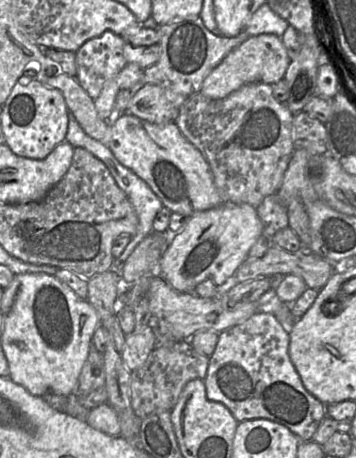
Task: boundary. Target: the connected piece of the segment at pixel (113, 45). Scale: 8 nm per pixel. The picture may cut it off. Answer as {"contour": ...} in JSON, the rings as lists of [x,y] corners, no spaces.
{"contour":[[[110,30],[87,40],[76,52],[79,84],[95,100],[106,82],[126,65],[124,39]]]}

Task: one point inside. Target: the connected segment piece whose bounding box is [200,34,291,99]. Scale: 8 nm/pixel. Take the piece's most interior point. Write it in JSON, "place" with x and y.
{"place":[263,58]}

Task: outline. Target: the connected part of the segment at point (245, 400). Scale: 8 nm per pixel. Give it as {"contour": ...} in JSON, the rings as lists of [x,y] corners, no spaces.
{"contour":[[[259,311],[245,322],[219,333],[203,380],[207,399],[225,405],[238,422],[268,419],[287,427],[301,442],[311,441],[326,416],[327,405],[304,388],[290,360],[288,349],[289,334],[270,311]]]}

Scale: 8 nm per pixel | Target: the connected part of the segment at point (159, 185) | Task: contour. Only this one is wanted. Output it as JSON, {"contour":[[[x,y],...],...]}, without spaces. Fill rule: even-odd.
{"contour":[[[125,113],[111,122],[111,140],[108,147],[117,160],[143,179],[172,212],[191,216],[196,212],[219,206],[225,201],[214,183],[211,168],[203,154],[181,133],[176,122],[152,123]]]}

